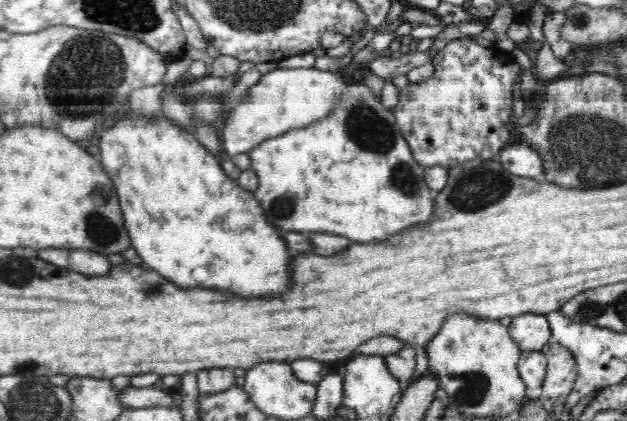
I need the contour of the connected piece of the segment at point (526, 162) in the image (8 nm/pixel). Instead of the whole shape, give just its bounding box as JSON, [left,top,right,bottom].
[498,140,545,179]

